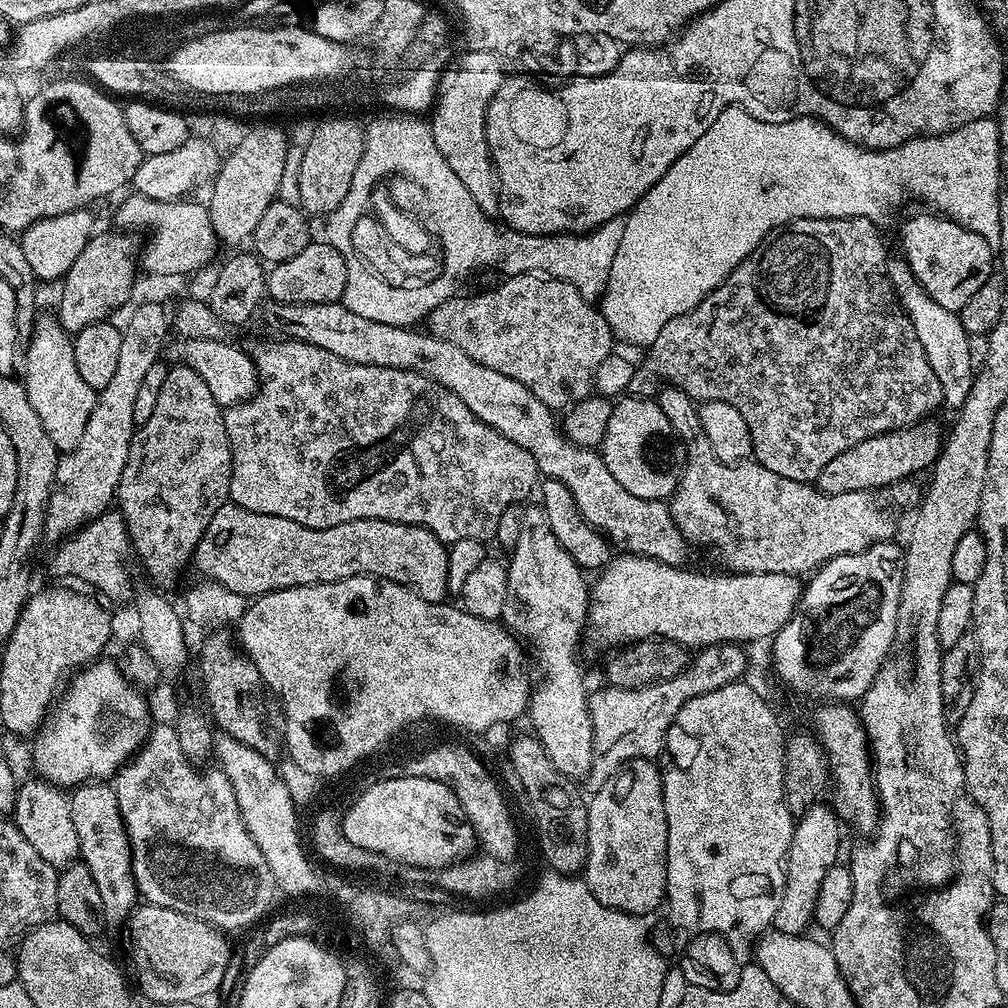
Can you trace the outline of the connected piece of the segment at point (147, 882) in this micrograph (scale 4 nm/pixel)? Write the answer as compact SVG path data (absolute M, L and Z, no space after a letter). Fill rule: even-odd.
M168 723L157 728L155 725L140 751L116 773L114 787L118 810L132 847L132 877L136 880L137 893L149 904L166 906L216 926L252 924L278 896L276 879L270 866L266 866L262 850L258 850L258 842L254 842L246 828L230 778L219 766L211 767L201 770L189 764L186 754L182 754L182 746L178 746L175 727Z

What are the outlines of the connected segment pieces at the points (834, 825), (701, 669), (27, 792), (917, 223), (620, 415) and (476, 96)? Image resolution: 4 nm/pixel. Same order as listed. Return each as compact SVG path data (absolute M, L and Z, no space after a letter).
M817 802L808 808L795 821L790 850L784 863L784 889L782 902L778 905L778 914L774 914L772 928L777 932L794 934L807 933L808 923L814 920L814 906L818 902L818 889L822 886L822 878L826 878L826 870L830 870L841 859L840 828L842 821L836 814L835 807Z
M715 644L699 649L683 672L660 684L648 684L645 688L613 688L603 686L588 698L592 719L592 769L586 783L589 789L601 788L618 769L631 760L650 760L665 751L668 731L682 706L698 694L718 690L718 686L735 684L748 668L748 656L739 644Z
M43 778L28 780L16 790L16 805L11 815L16 828L58 870L73 863L80 855L78 834L74 831L74 818L70 818L70 802L68 796L55 784L49 784Z
M928 210L920 211L924 212L910 217L900 228L900 244L904 247L903 259L914 274L916 281L926 290L926 294L930 294L930 298L934 298L938 306L958 314L962 306L966 306L969 298L982 287L982 282L986 282L986 278L992 276L994 271L993 245L988 244L986 238L982 238L982 234L974 234L974 230L962 227L958 222L949 220L943 214L933 214Z
M640 394L625 395L613 403L610 426L606 426L604 435L602 455L606 462L606 470L610 470L610 474L614 474L614 478L618 478L618 482L626 486L630 494L638 494L638 498L647 500L667 501L676 491L676 483L679 482L681 471L686 463L685 445L681 444L680 437L674 434L666 414L662 414L655 399L645 398Z
M467 50L440 78L435 103L430 109L430 123L434 134L434 143L442 150L442 158L450 162L450 170L458 174L462 186L470 190L474 202L490 218L497 215L500 207L498 177L492 167L492 155L486 142L486 110L490 102L504 85L506 71L500 65L501 57L495 52Z

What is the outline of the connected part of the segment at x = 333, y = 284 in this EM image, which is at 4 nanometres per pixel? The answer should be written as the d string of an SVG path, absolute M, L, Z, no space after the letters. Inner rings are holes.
M313 242L281 264L271 265L266 276L266 292L277 304L335 304L343 301L349 257L326 242Z

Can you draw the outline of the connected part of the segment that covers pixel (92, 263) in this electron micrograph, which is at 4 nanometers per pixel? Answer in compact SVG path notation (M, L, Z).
M123 231L93 235L88 245L62 279L60 290L60 325L70 334L80 332L99 320L108 320L132 296L138 272L138 244Z

